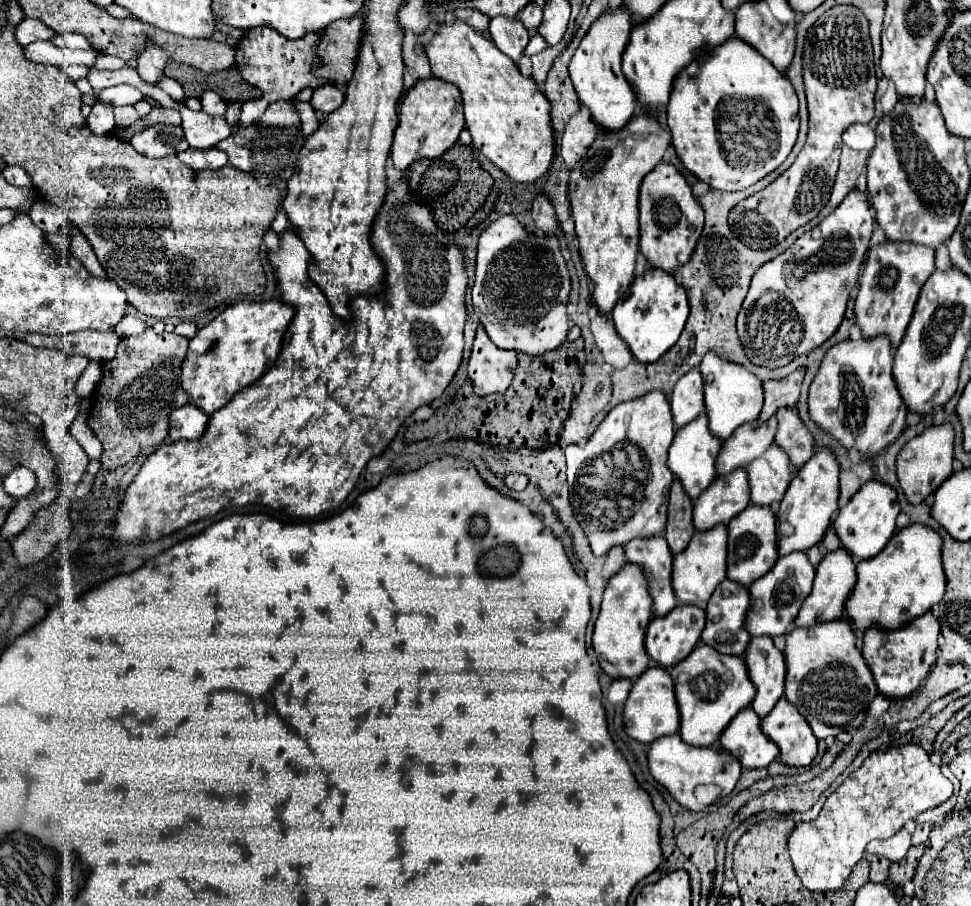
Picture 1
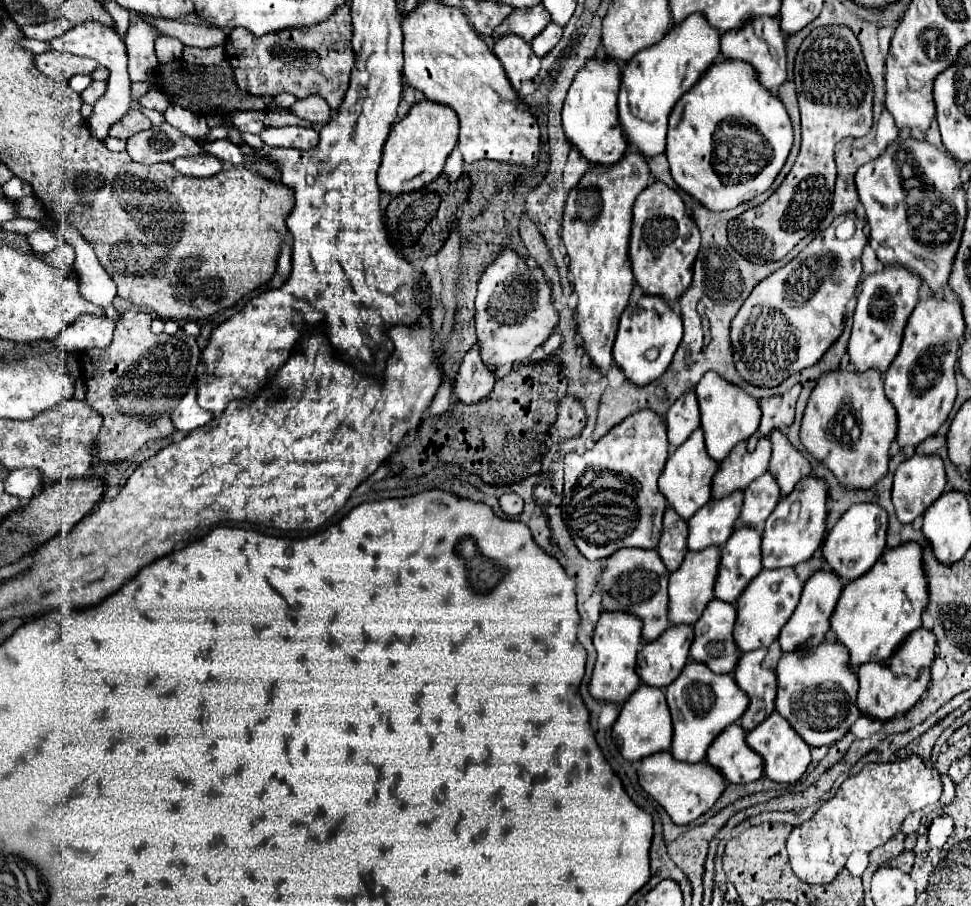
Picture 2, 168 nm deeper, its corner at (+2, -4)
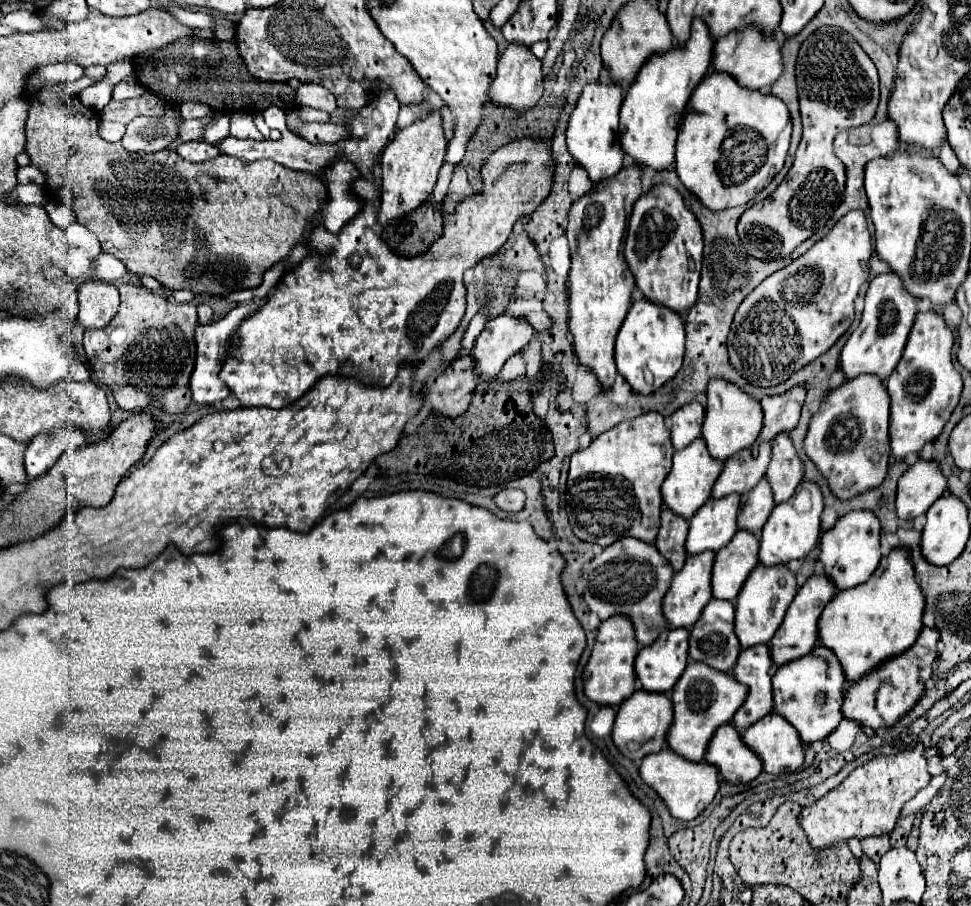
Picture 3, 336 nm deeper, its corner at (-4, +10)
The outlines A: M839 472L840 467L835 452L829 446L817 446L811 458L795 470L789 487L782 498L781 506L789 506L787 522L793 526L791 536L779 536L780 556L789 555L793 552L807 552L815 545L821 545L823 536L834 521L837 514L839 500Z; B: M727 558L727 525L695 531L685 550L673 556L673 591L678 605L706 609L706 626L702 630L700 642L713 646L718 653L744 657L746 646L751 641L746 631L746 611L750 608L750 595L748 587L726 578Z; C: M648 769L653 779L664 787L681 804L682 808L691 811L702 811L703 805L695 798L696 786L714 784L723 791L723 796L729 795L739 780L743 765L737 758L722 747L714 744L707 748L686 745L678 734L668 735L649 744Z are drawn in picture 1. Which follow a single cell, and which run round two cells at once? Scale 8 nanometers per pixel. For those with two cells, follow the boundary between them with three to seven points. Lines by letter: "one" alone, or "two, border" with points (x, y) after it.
A: one
B: two, border (726, 578), (712, 592), (706, 608)
C: one

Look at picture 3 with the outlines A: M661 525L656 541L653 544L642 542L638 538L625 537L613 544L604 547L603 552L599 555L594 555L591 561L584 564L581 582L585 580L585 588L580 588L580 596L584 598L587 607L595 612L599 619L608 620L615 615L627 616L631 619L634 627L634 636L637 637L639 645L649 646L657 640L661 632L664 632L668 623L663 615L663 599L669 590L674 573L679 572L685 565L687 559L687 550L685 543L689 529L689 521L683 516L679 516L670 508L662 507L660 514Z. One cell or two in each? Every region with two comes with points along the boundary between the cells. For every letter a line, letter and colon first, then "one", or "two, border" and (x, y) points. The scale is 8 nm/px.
A: two, border (654, 543), (656, 549), (667, 560), (674, 572)

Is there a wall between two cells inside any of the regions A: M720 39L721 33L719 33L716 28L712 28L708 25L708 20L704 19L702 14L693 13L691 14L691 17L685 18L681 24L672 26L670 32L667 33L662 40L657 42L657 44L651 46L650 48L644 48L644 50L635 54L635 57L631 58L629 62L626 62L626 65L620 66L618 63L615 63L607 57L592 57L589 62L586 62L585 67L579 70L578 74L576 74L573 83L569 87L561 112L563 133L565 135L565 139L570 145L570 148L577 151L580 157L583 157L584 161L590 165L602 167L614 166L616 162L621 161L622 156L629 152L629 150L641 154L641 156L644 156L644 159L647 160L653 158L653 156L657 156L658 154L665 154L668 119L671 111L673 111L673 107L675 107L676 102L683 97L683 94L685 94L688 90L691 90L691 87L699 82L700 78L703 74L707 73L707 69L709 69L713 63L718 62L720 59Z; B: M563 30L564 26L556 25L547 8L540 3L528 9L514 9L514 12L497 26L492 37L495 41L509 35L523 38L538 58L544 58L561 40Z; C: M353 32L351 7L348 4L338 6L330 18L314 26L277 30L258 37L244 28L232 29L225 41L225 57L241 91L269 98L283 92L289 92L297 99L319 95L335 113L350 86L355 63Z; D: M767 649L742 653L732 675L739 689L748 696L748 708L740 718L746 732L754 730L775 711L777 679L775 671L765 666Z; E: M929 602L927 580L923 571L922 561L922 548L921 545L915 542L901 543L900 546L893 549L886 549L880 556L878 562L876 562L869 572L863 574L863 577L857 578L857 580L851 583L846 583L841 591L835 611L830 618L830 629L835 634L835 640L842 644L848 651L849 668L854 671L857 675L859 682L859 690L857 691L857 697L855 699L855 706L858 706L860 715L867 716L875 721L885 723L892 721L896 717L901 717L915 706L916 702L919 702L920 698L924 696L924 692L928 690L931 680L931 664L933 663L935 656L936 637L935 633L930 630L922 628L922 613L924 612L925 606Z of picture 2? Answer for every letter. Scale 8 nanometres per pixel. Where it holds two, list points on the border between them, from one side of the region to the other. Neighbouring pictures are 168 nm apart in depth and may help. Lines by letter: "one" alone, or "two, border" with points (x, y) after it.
A: two, border (621, 66), (617, 93), (617, 119), (629, 149)
B: two, border (552, 21), (530, 42), (530, 45)
C: one
D: one
E: two, border (921, 627), (915, 629), (890, 657), (880, 661), (866, 661), (855, 672)

